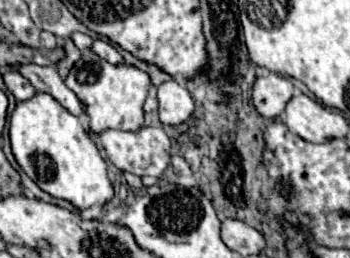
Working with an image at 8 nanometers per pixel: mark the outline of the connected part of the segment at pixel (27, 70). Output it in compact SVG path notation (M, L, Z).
M26 63L26 65L18 65L16 71L20 71L34 85L36 91L50 93L60 105L64 105L74 115L82 115L84 113L84 107L82 107L80 99L76 99L76 95L72 95L72 91L64 85L64 81L60 79L56 67Z

